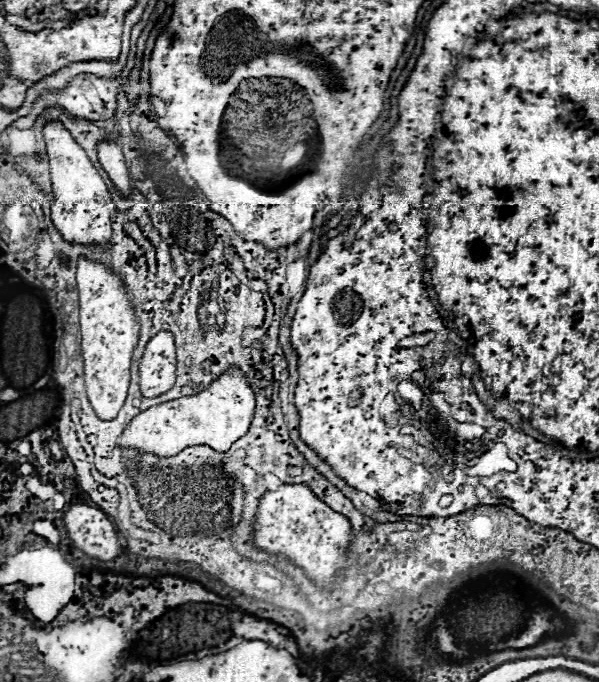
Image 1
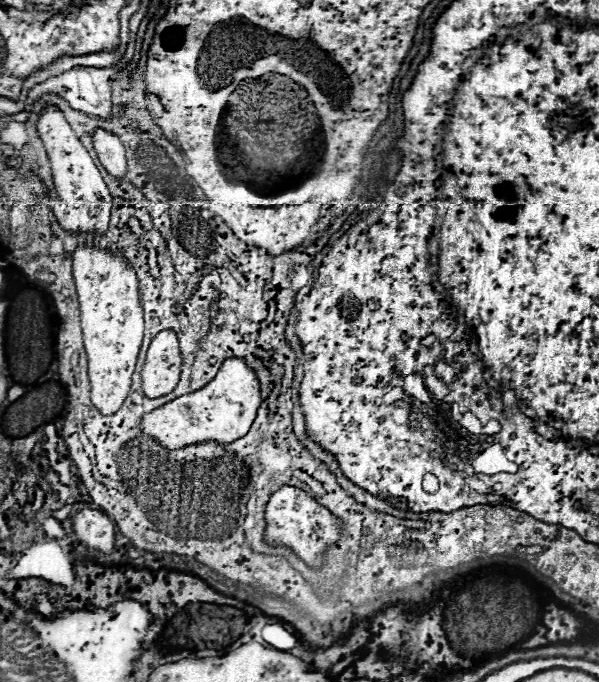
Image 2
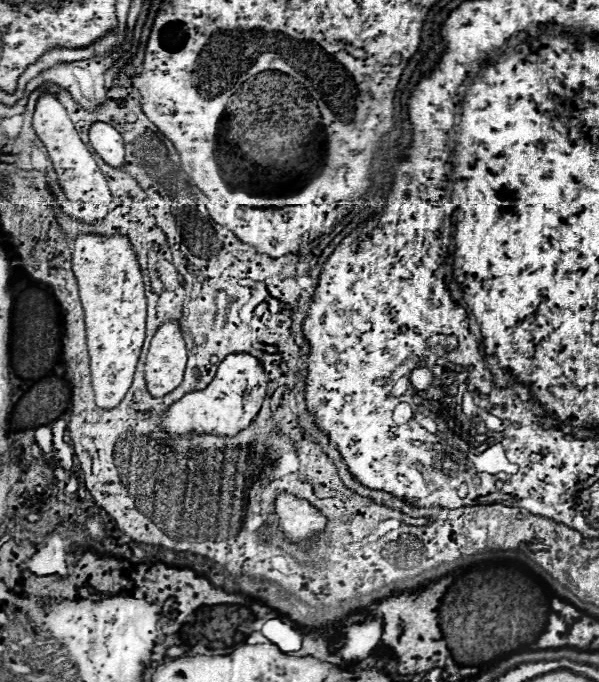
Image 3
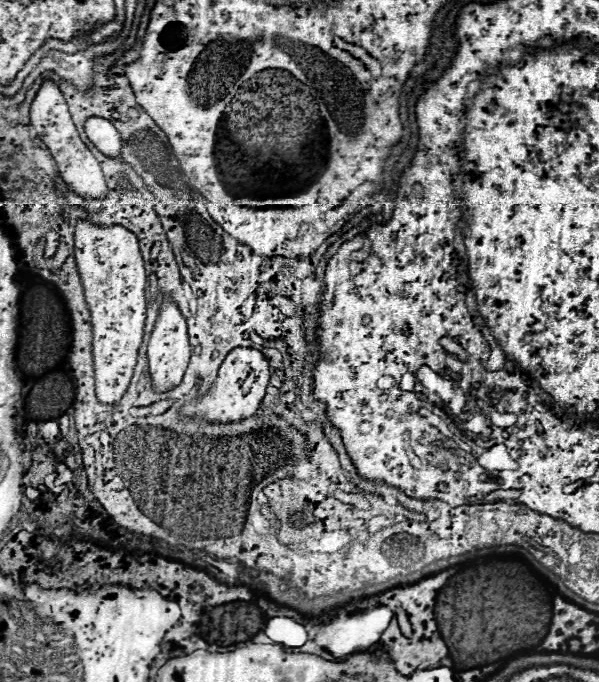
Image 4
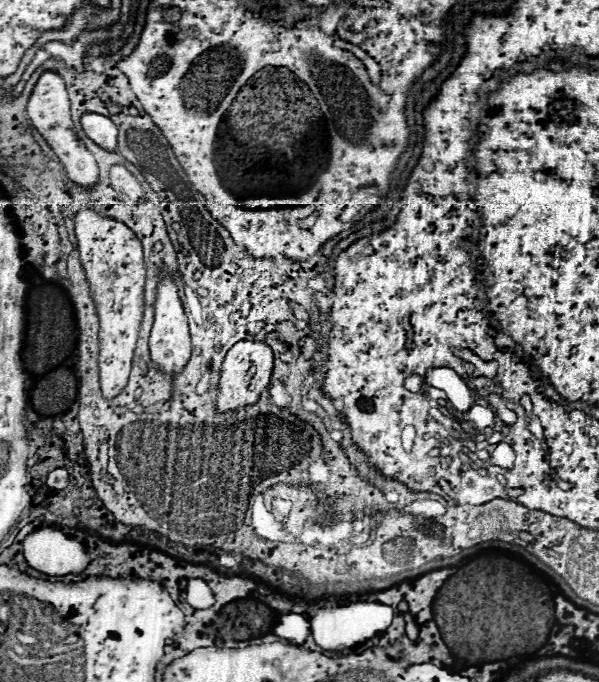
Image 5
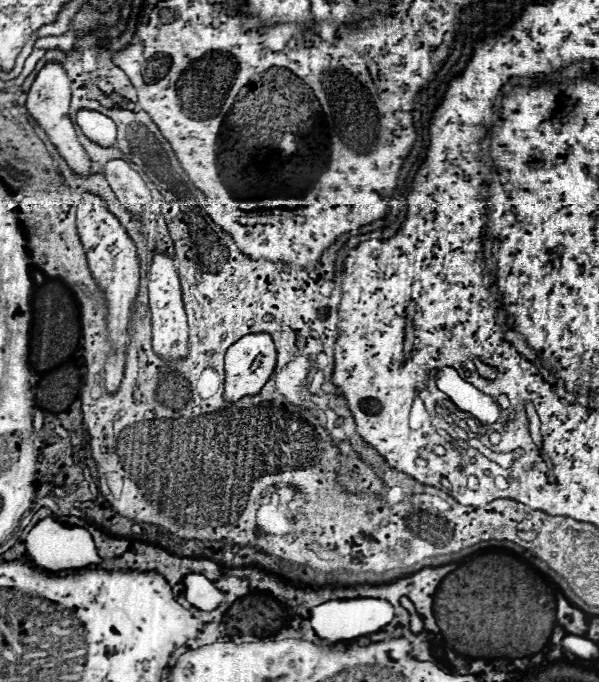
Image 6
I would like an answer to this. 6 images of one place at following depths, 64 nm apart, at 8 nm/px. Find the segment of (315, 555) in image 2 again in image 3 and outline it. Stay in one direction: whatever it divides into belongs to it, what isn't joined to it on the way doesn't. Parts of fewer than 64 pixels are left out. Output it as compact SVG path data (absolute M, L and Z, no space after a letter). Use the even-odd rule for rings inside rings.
M282 494L278 496L274 510L278 514L280 530L290 540L302 540L302 538L312 536L314 532L316 534L324 532L326 516L318 514L318 510L306 500L300 500L292 494Z

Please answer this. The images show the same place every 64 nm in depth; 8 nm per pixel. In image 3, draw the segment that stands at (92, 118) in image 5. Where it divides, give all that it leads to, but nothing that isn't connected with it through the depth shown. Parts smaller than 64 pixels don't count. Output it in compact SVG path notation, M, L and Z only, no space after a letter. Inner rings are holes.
M94 122L88 130L90 144L104 158L106 164L120 168L124 166L124 142L122 136L106 122Z

